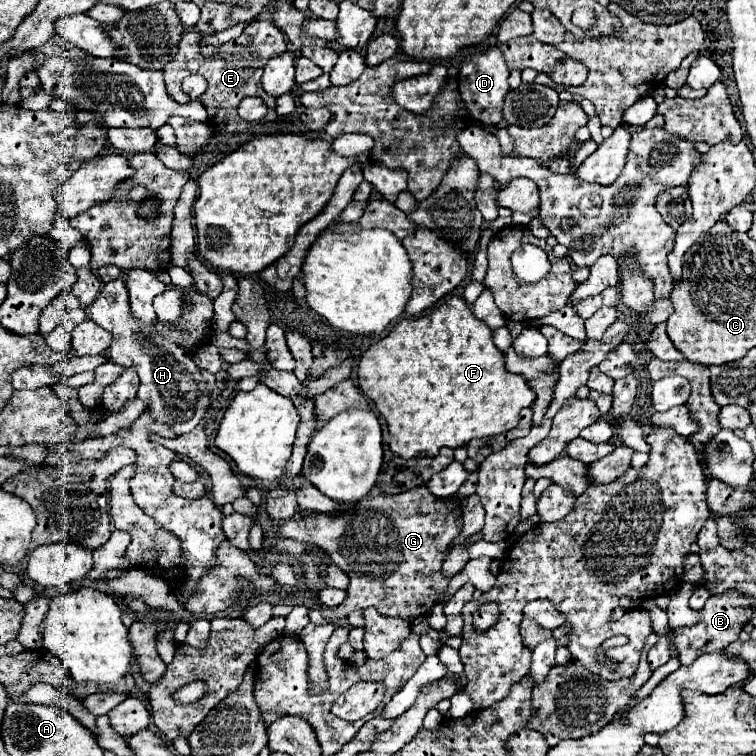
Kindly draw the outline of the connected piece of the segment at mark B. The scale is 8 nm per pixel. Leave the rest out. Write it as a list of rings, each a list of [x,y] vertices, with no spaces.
[[[728,590],[728,592],[722,592],[722,594],[710,596],[708,602],[704,604],[704,608],[700,610],[700,622],[698,624],[674,630],[674,650],[680,658],[680,664],[688,666],[698,656],[702,656],[706,652],[714,652],[714,650],[724,650],[724,646],[736,642],[742,628],[750,622],[753,612],[751,598],[735,590]]]

